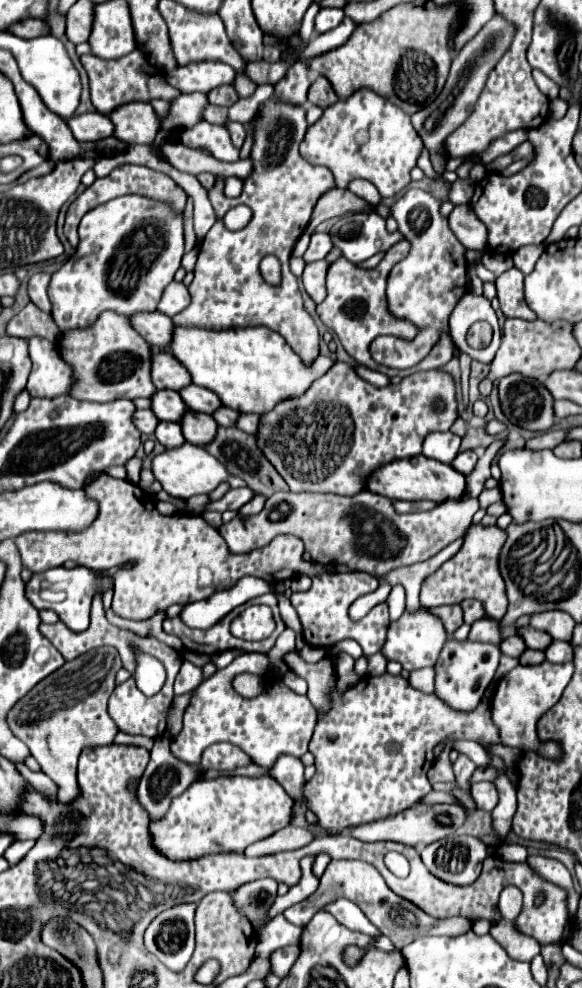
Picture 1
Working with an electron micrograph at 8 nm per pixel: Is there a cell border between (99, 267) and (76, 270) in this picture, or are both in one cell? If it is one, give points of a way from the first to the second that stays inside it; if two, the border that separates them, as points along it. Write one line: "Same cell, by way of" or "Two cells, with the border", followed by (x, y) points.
Same cell, by way of (85, 259)

